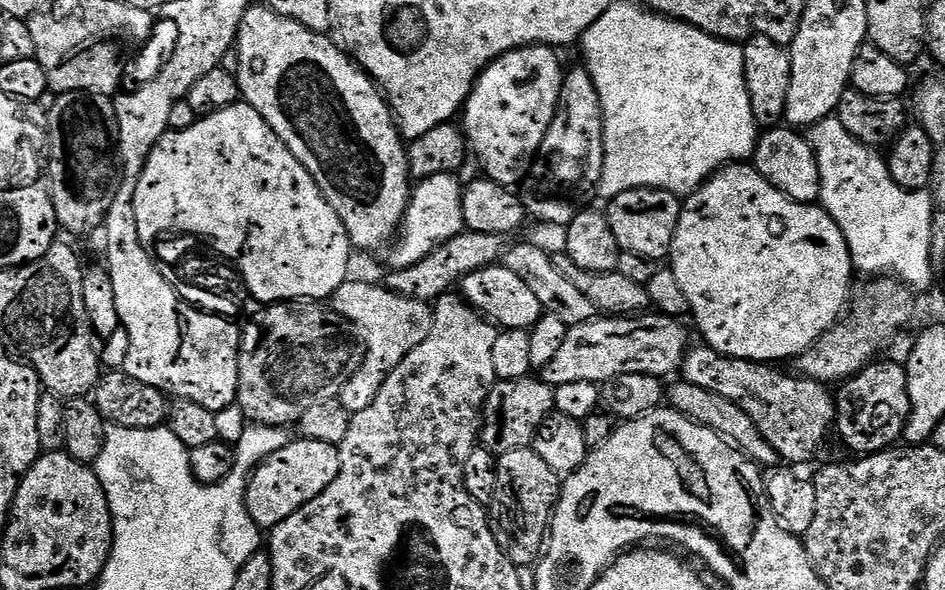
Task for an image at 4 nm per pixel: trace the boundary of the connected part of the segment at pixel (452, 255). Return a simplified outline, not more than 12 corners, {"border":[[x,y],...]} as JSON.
{"border":[[465,230],[386,287],[431,305],[503,257],[505,237]]}

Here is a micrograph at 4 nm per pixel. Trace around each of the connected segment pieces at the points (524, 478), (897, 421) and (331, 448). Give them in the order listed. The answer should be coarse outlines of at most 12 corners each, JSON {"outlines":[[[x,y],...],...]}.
{"outlines":[[[532,448],[499,457],[494,538],[513,564],[545,551],[561,477]],[[873,362],[835,393],[852,454],[880,454],[912,412],[908,369]],[[293,439],[251,473],[248,516],[262,530],[338,478],[337,445]]]}

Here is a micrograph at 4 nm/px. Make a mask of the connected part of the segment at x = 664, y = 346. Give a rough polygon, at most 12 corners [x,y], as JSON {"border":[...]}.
{"border":[[674,316],[573,324],[544,383],[668,378],[689,351]]}

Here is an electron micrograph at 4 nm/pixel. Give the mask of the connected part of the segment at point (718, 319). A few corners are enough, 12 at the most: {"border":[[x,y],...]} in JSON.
{"border":[[748,162],[670,253],[703,343],[800,356],[845,315],[834,218]]}

